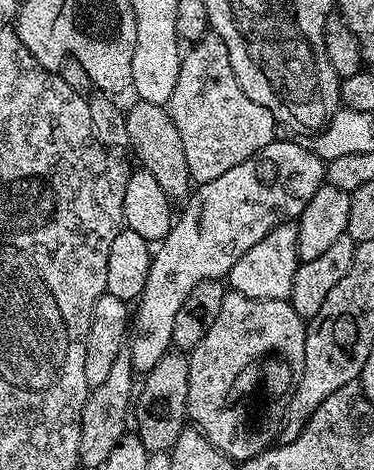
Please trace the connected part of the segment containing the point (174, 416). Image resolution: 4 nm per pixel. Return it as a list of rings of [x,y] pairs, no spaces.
[[[169,352],[153,364],[151,370],[146,371],[147,378],[138,387],[133,398],[133,430],[145,444],[148,454],[153,452],[168,452],[177,444],[177,436],[188,425],[187,417],[187,360],[188,355],[183,352]]]

